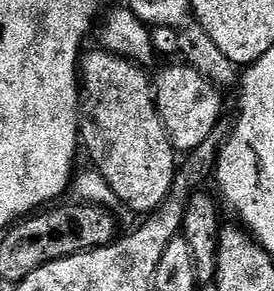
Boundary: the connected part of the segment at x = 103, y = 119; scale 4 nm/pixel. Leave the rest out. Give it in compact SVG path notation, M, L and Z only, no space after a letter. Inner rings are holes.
M104 49L96 50L90 55L88 52L79 64L79 79L83 84L81 143L93 158L92 166L111 185L116 202L126 203L131 210L139 211L145 217L168 201L179 170L179 155L159 117L155 83L145 72L148 70L132 59L112 55Z

